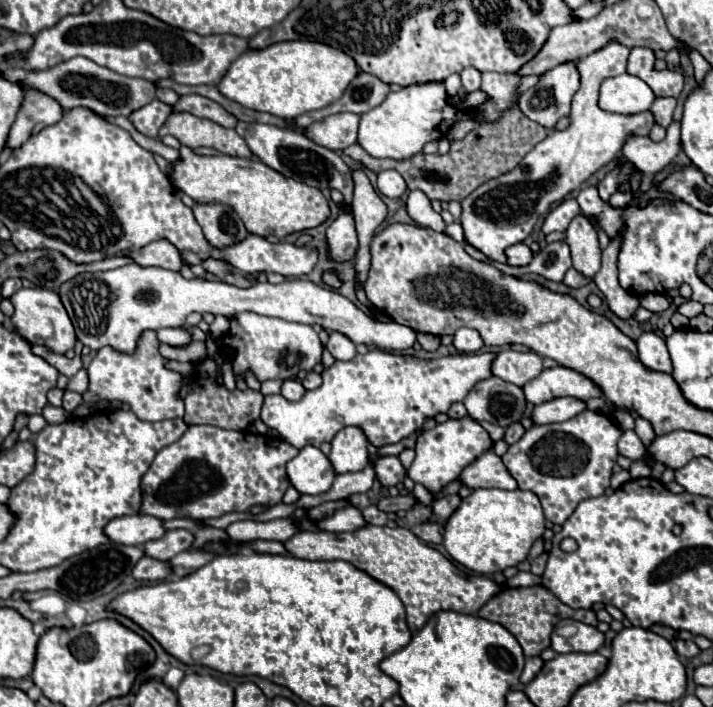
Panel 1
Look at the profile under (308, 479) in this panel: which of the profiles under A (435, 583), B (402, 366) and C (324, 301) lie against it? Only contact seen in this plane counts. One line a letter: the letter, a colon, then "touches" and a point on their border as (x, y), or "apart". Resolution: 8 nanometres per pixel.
A: apart
B: touches (309, 445)
C: apart

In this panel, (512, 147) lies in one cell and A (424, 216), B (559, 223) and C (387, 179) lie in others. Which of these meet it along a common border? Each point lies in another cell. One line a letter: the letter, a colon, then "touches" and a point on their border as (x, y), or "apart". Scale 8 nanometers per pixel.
A: touches (421, 191)
B: apart
C: touches (399, 175)

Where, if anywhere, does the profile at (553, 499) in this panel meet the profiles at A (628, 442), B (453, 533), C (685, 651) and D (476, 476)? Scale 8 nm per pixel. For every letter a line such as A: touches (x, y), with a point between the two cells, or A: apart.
A: touches (617, 442)
B: touches (537, 497)
C: apart
D: touches (508, 472)

